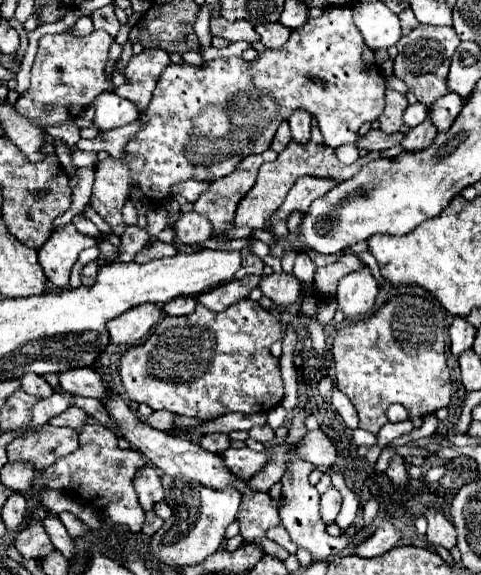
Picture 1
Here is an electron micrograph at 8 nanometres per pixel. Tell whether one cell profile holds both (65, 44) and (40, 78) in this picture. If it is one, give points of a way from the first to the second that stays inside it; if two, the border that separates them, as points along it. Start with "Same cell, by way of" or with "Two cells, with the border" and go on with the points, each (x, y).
Same cell, by way of (53, 60)

